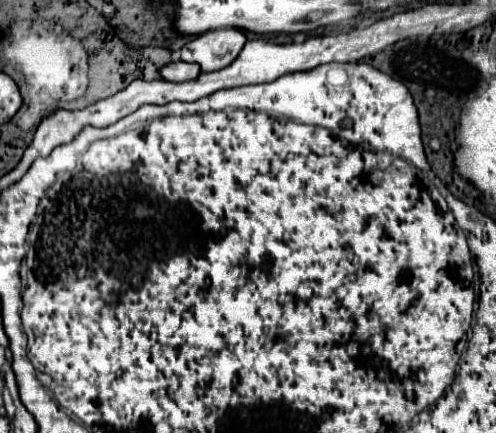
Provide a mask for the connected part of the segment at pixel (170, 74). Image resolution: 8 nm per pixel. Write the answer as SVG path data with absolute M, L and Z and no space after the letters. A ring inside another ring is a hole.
M175 60L175 62L167 64L167 66L161 70L161 76L163 76L165 80L171 80L171 82L197 80L199 74L201 74L199 64L189 64L189 62L183 62L183 60Z

